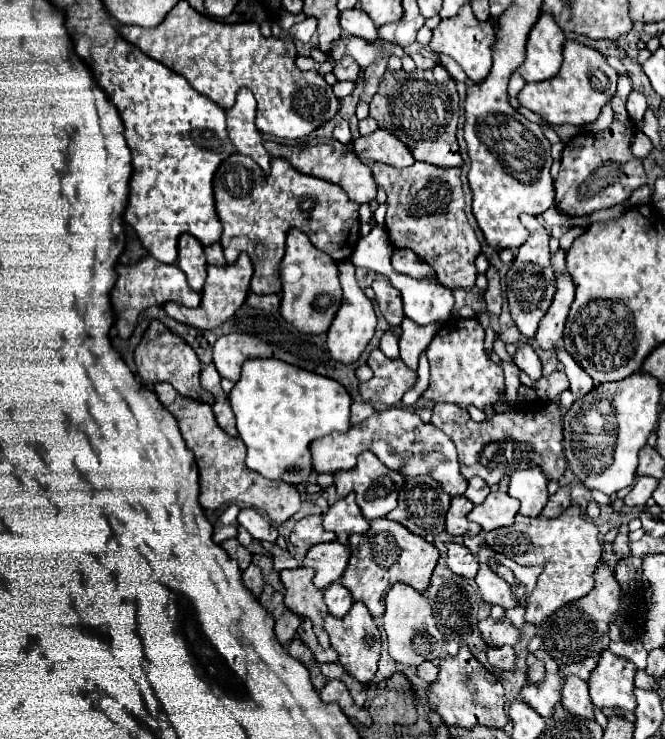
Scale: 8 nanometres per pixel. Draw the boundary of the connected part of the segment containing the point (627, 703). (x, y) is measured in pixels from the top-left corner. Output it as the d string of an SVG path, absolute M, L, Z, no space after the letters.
M605 650L601 654L601 660L597 668L591 672L589 682L589 694L597 708L623 708L623 710L635 710L635 664L613 654L611 650Z

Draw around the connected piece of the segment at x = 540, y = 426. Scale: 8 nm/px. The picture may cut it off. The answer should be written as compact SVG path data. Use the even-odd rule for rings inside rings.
M439 402L433 406L431 422L441 428L457 446L461 472L469 480L481 476L489 486L499 484L499 480L509 474L509 456L511 454L511 472L523 470L527 466L539 466L547 480L561 480L567 460L563 454L563 416L557 402L525 402L523 408L495 412L483 422L475 422L469 412L461 406L449 402Z

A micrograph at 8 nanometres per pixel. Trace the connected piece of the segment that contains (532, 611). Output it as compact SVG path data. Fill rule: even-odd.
M569 506L565 514L547 520L547 518L527 518L517 514L515 522L507 528L497 528L485 534L485 544L515 560L521 566L541 566L543 572L537 580L537 586L531 598L525 604L525 620L531 624L543 622L557 608L583 598L593 588L593 572L601 562L603 546L599 540L597 526L581 516L577 506Z

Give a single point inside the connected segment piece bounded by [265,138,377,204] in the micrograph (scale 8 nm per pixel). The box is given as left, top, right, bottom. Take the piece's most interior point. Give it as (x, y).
(326, 158)

